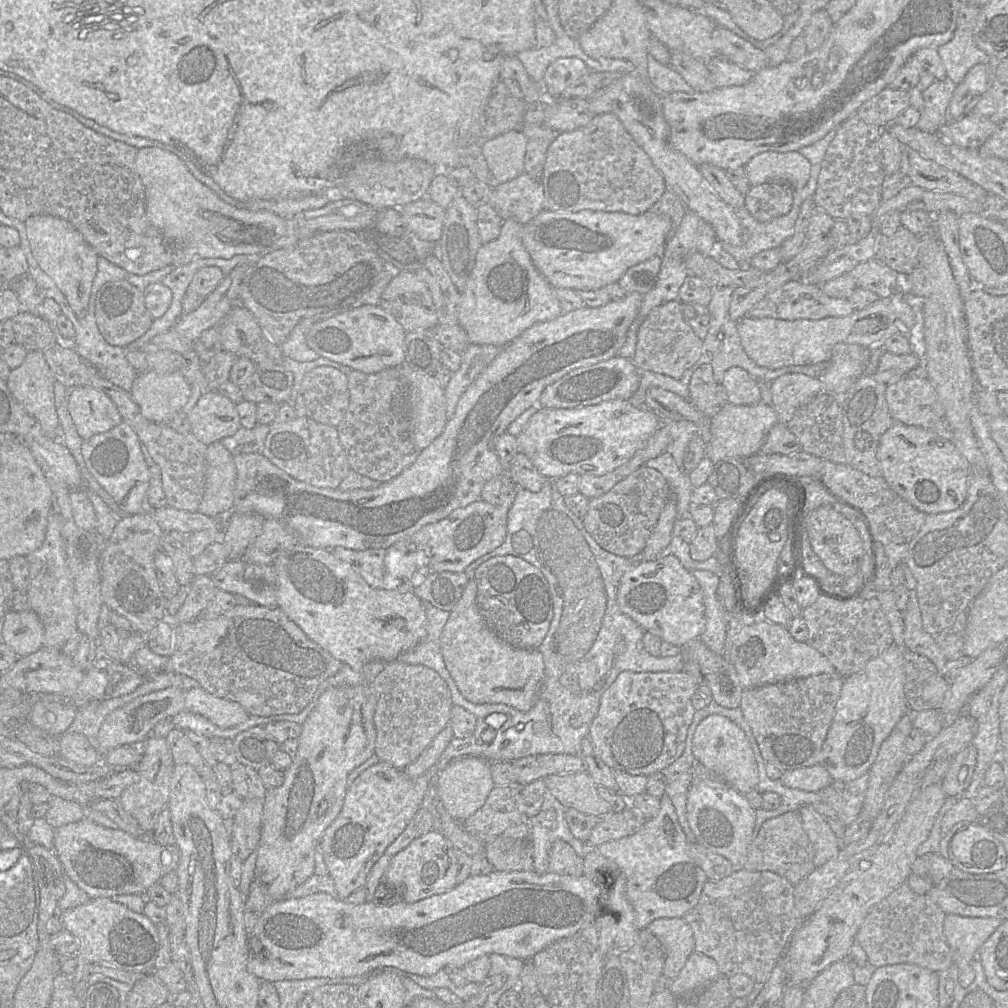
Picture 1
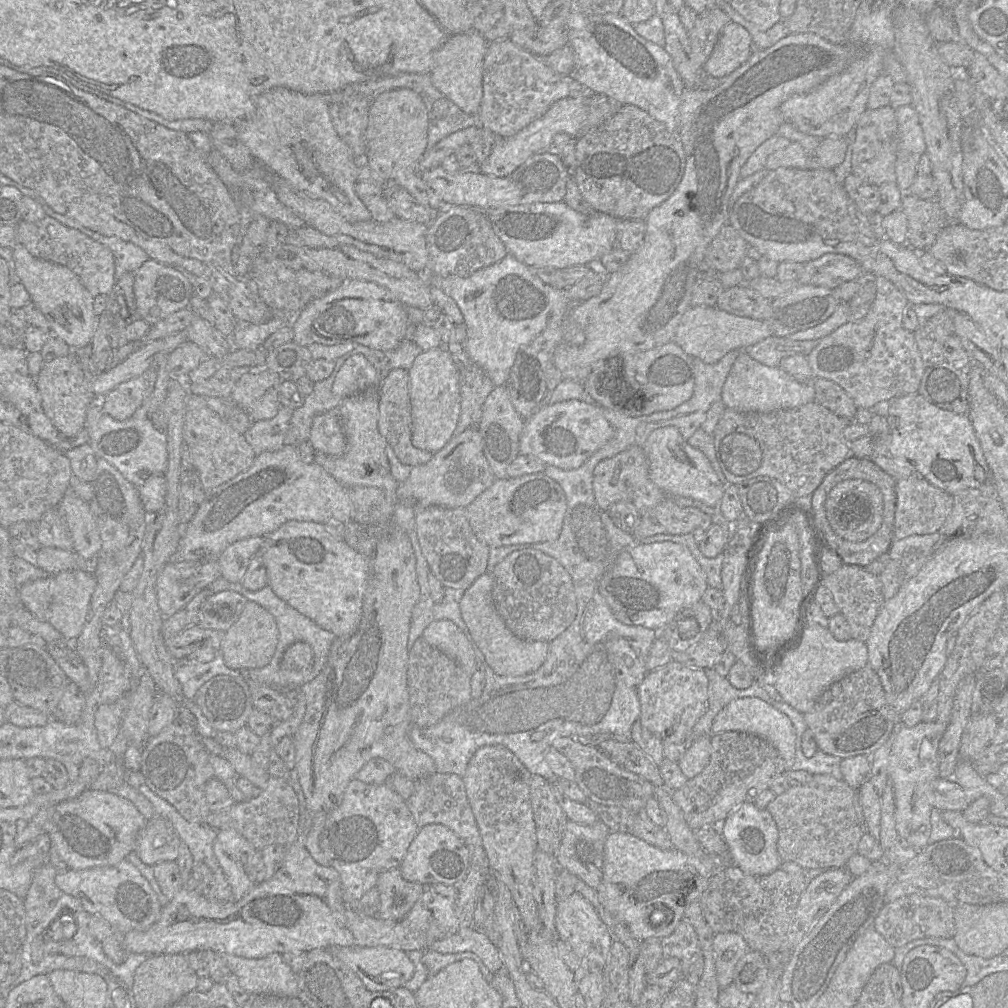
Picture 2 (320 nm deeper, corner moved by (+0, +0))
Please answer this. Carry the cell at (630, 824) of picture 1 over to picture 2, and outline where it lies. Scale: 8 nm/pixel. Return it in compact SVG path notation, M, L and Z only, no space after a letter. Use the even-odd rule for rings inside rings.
M727 731L711 736L711 757L708 765L695 777L672 794L672 799L681 808L689 827L697 831L703 826L721 824L739 805L754 803L759 795L769 788L771 781L786 771L778 750L766 739L748 732Z

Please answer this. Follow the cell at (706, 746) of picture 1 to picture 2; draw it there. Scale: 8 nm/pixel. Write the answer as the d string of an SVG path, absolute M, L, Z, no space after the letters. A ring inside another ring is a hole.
M743 697L732 700L715 716L711 734L727 731L748 732L768 740L784 760L786 771L793 766L796 755L796 732L791 719L758 697Z

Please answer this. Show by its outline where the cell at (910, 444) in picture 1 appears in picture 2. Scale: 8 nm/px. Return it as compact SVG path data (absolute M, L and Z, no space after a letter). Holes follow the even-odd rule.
M917 392L889 401L890 457L908 462L932 486L951 495L992 483L991 472L967 414L939 408Z

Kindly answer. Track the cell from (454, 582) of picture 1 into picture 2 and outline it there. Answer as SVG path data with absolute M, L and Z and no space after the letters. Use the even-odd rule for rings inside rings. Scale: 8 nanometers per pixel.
M430 506L415 511L418 544L430 572L444 588L467 590L481 575L487 573L490 547L473 532L466 508L447 509Z

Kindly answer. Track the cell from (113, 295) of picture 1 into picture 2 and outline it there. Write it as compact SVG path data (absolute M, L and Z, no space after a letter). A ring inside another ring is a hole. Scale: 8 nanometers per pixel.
M150 259L135 270L133 275L136 318L152 326L175 312L189 308L192 283L176 268Z

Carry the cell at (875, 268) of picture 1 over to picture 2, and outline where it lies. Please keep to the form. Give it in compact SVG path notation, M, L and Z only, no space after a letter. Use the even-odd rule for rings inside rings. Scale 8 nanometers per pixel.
M827 253L804 263L799 282L826 288L836 288L844 282L859 280L864 275L859 264L843 254Z

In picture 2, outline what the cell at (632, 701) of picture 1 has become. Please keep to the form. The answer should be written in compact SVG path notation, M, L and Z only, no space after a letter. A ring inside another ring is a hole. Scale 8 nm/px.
M671 660L647 672L638 688L638 695L641 724L662 741L682 742L691 735L696 722L708 709L708 677L702 668Z

